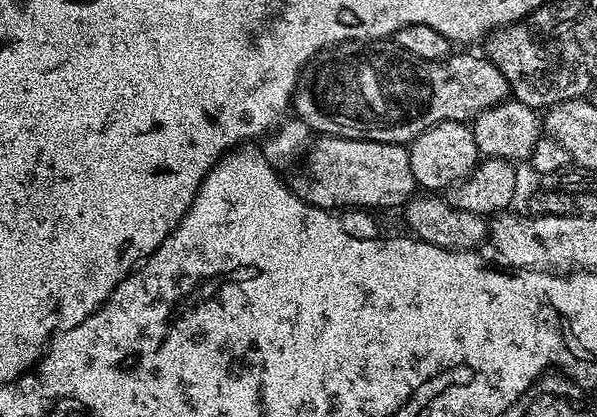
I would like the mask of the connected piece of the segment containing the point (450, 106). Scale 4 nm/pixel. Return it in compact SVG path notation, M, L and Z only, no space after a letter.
M392 40L376 42L339 42L311 58L298 76L292 110L318 136L355 138L365 142L409 144L420 132L441 122L469 123L489 106L499 106L511 97L510 85L485 56L453 53L441 62L423 61L395 45Z

